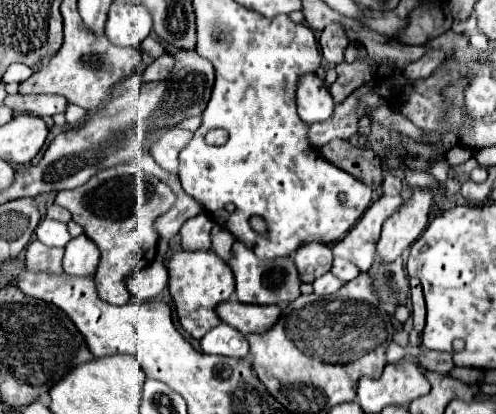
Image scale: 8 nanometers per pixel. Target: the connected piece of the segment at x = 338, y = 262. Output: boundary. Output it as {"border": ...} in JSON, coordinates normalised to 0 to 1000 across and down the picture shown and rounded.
{"border":[[[675,621],[675,626],[671,626],[671,650],[667,650],[667,659],[679,664],[683,674],[692,674],[692,679],[708,679],[708,674],[716,674],[716,669],[724,664],[724,650],[720,650],[708,630],[688,626],[688,621]]]}

